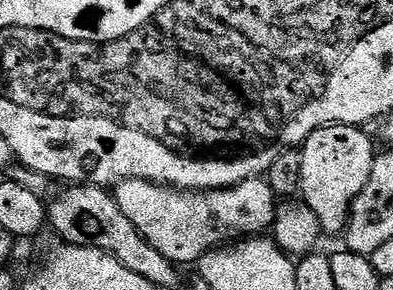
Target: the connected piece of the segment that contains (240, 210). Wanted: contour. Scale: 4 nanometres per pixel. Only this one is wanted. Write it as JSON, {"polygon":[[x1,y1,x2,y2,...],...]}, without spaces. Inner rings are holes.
{"polygon":[[260,178,241,182,236,188,183,191,165,184,151,184,148,180,122,180,120,184,114,185,113,195,117,206,121,206,121,214,125,214,125,218,129,218,129,222,133,222,140,234,153,246,157,246,165,258,176,262,197,262,213,248,244,238,254,238,270,229,275,220,277,197,267,182]]}

